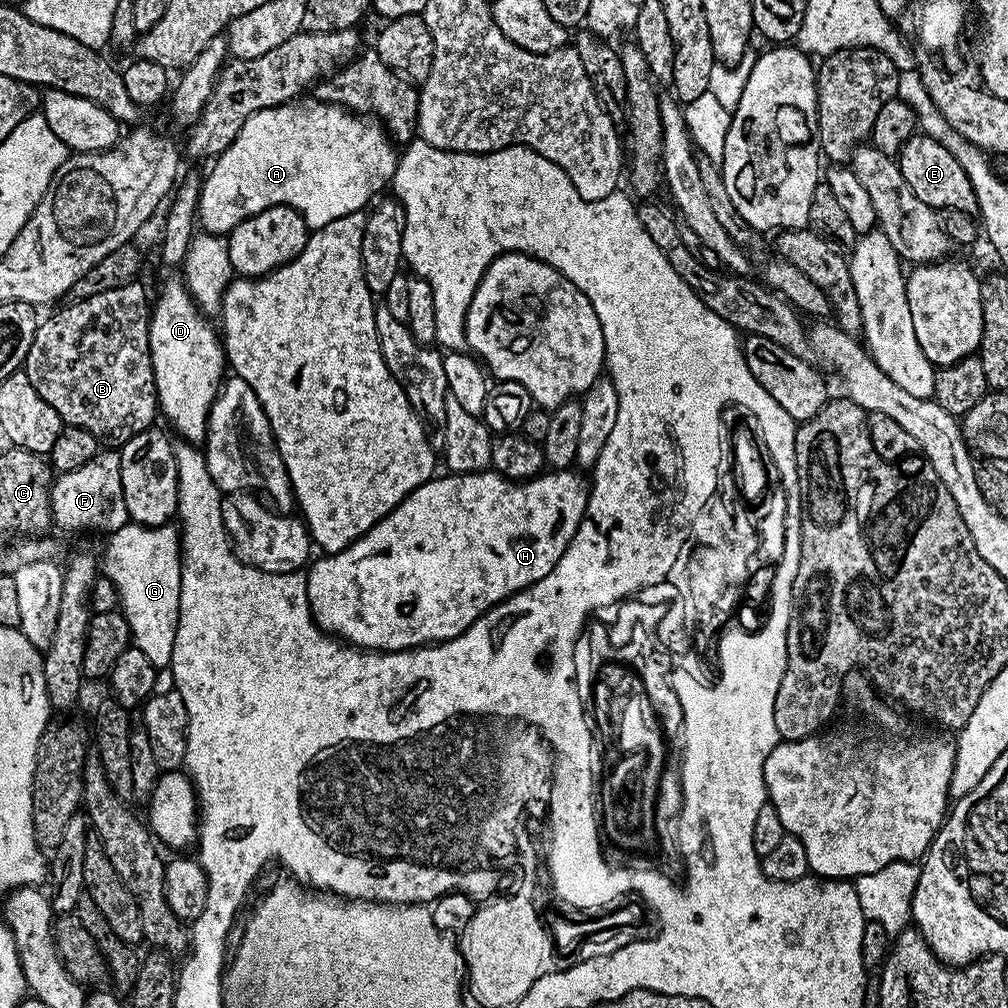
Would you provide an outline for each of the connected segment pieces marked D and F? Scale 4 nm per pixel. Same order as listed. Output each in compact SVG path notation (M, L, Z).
M183 279L168 280L150 308L148 341L156 379L159 411L172 423L171 431L189 444L203 445L208 432L208 415L220 395L226 376L226 357L219 331L212 329L205 313L196 305Z
M104 448L78 470L59 473L54 479L51 494L53 523L64 530L105 528L105 533L116 532L129 523L121 482L121 456L114 448Z

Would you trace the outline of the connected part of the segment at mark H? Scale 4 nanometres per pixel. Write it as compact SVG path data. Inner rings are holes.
M485 470L437 475L427 480L422 487L416 488L409 494L389 516L383 516L366 535L358 537L349 548L344 548L341 552L321 555L319 557L321 560L311 561L306 575L308 601L314 622L323 632L361 650L374 652L406 652L410 648L423 648L430 644L440 644L443 640L458 638L458 634L467 630L478 617L485 616L495 604L509 600L516 592L529 588L534 582L546 578L550 570L554 570L558 558L562 558L566 546L570 546L578 526L584 521L584 511L588 505L589 485L585 477L583 480L575 474L580 475L572 470L548 470L532 480L517 482L507 480L505 476L500 476L491 470Z

